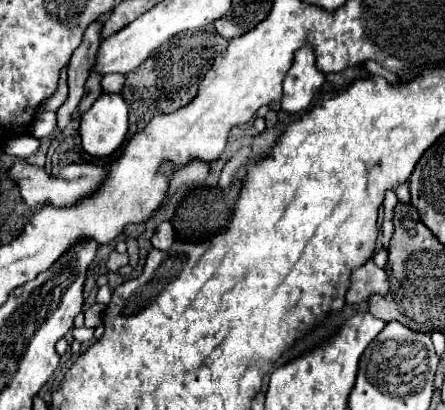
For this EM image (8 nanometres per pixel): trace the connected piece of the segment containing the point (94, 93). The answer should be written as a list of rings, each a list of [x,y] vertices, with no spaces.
[[[92,71],[90,77],[88,77],[88,81],[86,81],[86,93],[84,93],[84,97],[82,97],[82,101],[80,101],[80,107],[78,107],[78,109],[80,109],[80,115],[82,115],[84,111],[88,111],[88,109],[92,107],[92,103],[100,97],[100,93],[102,93],[100,81],[102,81],[102,75],[96,73],[96,71]]]

